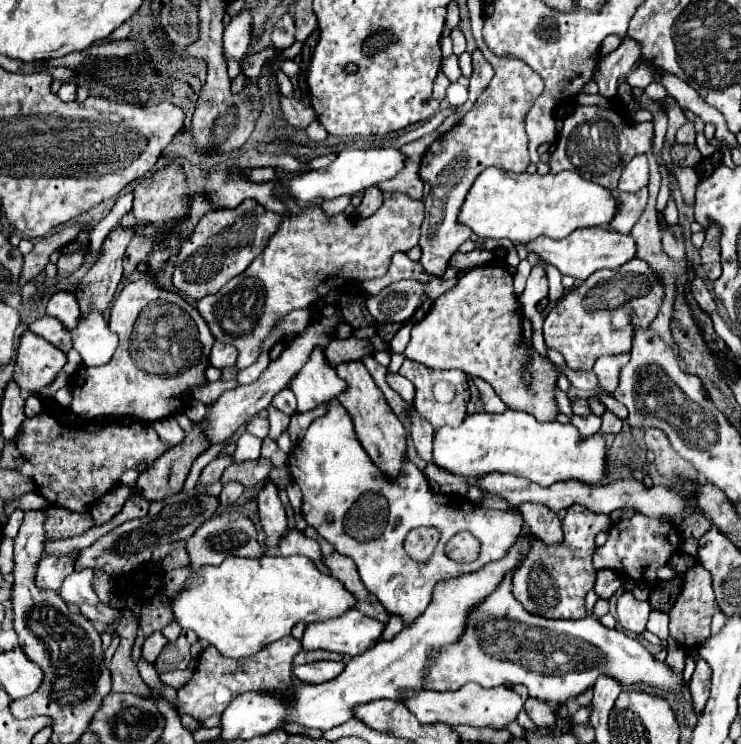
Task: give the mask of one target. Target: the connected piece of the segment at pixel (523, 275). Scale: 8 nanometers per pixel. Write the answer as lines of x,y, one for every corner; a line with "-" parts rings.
525,259
523,260
523,263
518,265
515,273
513,274
513,286
517,296
520,296
523,293
530,271
531,265
528,260

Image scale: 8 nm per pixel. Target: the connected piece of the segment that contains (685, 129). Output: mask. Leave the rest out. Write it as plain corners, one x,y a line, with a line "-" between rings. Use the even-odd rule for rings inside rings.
685,122
679,130
677,130
677,144
687,144
687,142
695,142
695,132
693,132
693,122

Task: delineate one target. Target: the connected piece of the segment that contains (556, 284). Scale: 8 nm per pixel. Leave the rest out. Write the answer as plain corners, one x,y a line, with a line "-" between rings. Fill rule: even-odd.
544,263
545,271
547,272
549,292
548,299
557,301
564,296
565,289
562,285
562,274
551,264

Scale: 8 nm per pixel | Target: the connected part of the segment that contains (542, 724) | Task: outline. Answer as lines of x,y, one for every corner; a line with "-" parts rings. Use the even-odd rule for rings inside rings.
527,698
525,712
539,728
555,728
555,716
549,704
543,704
541,700
535,700
535,698

